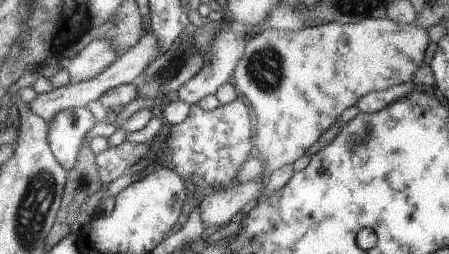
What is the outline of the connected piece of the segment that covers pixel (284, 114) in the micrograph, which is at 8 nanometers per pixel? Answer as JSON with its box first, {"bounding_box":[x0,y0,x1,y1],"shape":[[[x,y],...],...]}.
{"bounding_box":[199,17,429,229],"shape":[[[385,17],[365,18],[353,23],[325,23],[313,28],[303,27],[295,31],[269,28],[253,35],[245,44],[241,58],[237,60],[230,79],[233,88],[251,105],[256,124],[253,127],[253,149],[259,150],[261,172],[251,180],[233,182],[225,188],[215,188],[203,196],[199,203],[199,218],[205,229],[217,229],[238,217],[250,205],[257,202],[262,190],[264,172],[273,172],[283,165],[291,165],[307,148],[317,141],[339,114],[354,106],[357,100],[371,91],[386,90],[412,80],[423,61],[429,40],[425,29],[419,26],[391,22]]]}

